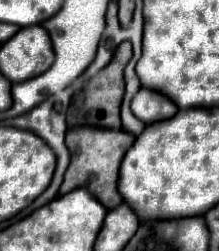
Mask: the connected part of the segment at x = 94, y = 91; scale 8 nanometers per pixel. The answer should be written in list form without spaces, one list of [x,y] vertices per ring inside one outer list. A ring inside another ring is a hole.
[[[130,42],[114,52],[112,62],[100,70],[84,88],[84,110],[88,126],[120,130],[120,104],[124,96],[124,68],[132,58]]]

